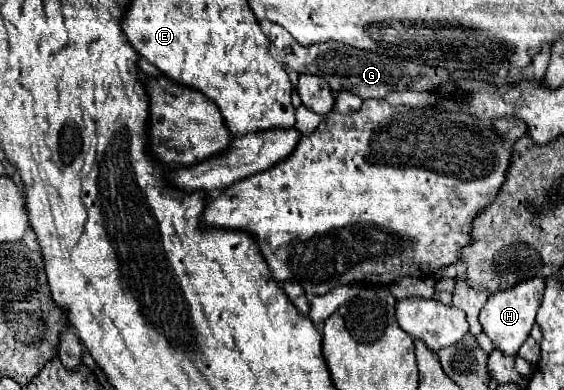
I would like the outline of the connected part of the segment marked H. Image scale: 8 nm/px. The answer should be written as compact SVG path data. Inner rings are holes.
M535 277L529 281L517 283L513 289L505 289L505 291L489 295L487 303L483 305L481 317L479 317L479 321L483 325L483 333L487 333L487 337L491 337L491 341L493 341L493 345L497 349L501 349L505 355L517 355L519 347L529 337L529 331L535 323L537 309L541 305L543 291L545 291L545 279Z

